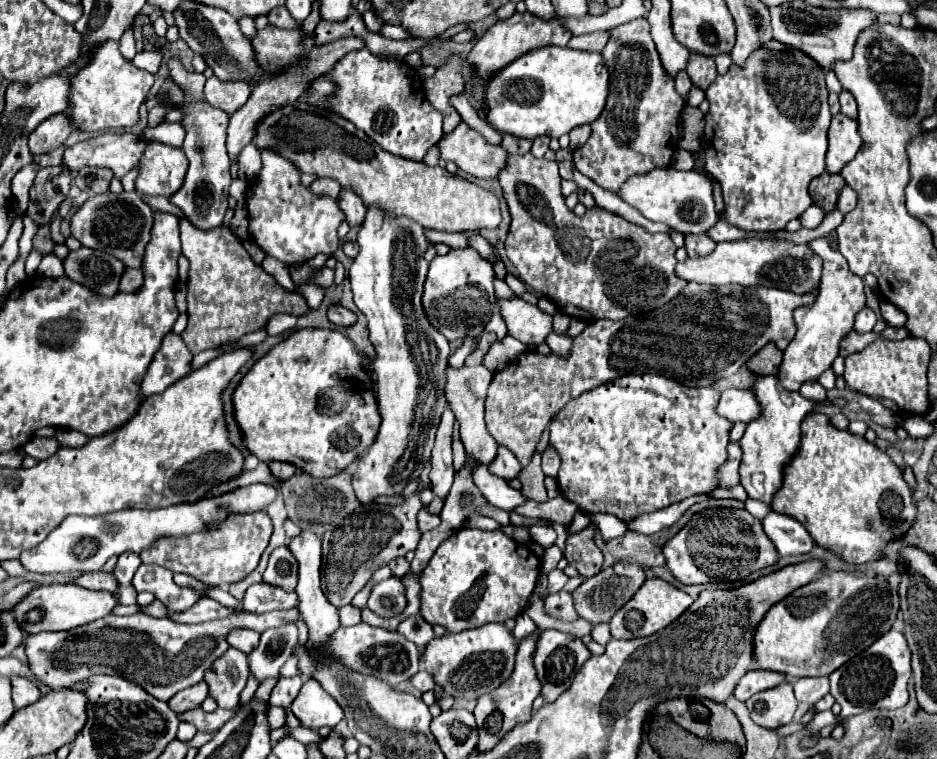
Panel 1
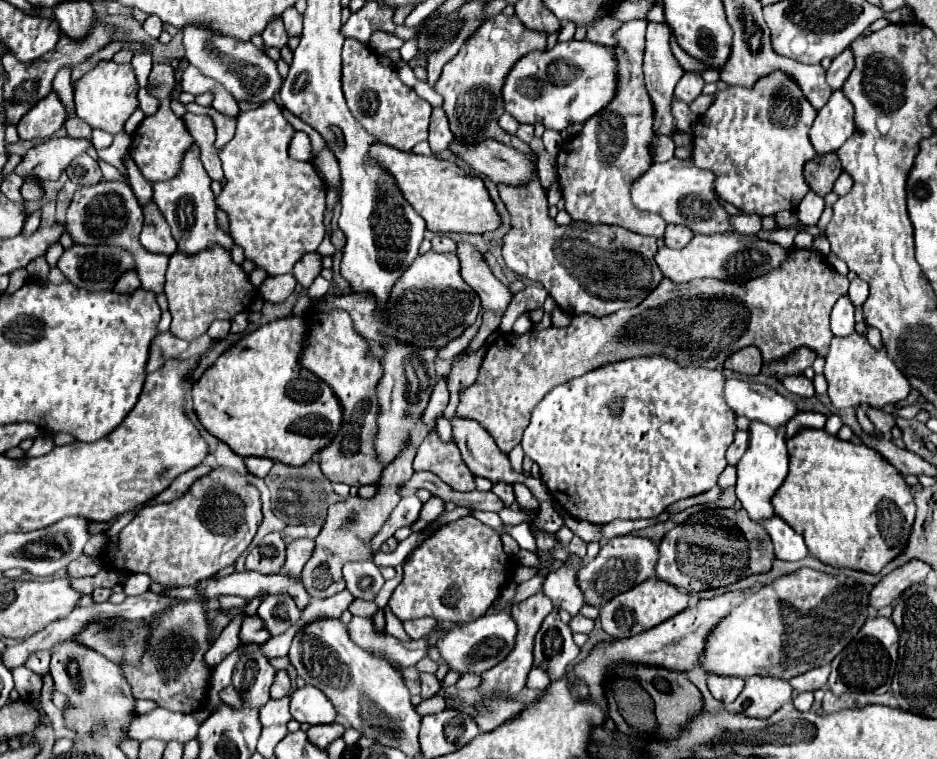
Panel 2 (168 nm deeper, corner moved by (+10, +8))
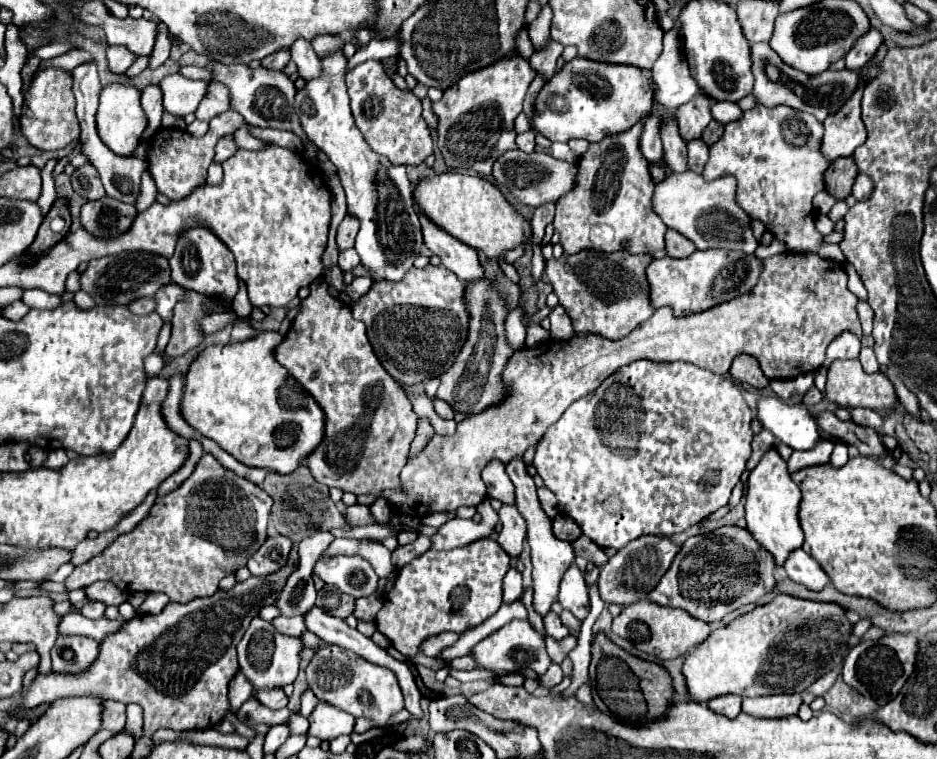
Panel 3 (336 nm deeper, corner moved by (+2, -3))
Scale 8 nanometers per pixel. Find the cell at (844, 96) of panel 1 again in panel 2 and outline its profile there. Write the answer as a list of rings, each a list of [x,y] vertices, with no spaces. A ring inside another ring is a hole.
[[[846,48],[846,52],[842,52],[840,56],[836,56],[832,60],[832,66],[828,68],[826,72],[826,82],[832,90],[838,90],[842,88],[848,72],[854,68],[854,58],[852,58],[852,52]]]

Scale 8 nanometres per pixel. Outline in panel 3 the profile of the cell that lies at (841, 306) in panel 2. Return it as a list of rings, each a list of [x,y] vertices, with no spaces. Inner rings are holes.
[[[846,331],[828,345],[822,367],[828,369],[832,365],[832,361],[836,361],[836,359],[858,359],[858,353],[860,353],[860,341],[854,339],[854,335],[850,335]]]

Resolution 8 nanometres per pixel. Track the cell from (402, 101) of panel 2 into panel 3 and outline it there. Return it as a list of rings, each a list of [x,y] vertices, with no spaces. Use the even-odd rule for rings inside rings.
[[[366,61],[356,65],[346,75],[352,115],[364,141],[378,155],[384,155],[392,165],[420,165],[432,155],[434,141],[422,119],[422,103],[412,91],[398,89],[384,73],[380,61]]]

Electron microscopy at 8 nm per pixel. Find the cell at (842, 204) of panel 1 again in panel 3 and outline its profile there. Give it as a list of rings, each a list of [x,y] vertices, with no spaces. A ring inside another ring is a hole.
[[[860,173],[860,175],[856,177],[856,183],[854,183],[854,189],[852,189],[852,195],[854,195],[858,201],[866,201],[866,199],[870,197],[872,189],[874,189],[872,179],[870,179],[868,175]]]

